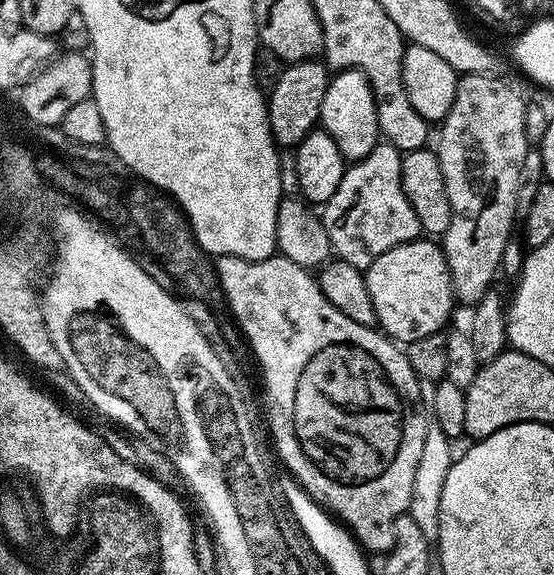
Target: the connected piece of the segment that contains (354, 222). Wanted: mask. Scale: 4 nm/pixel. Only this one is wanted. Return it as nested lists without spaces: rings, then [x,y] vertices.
[[[383,140],[359,162],[350,163],[343,171],[341,184],[337,184],[337,192],[329,199],[321,210],[325,224],[325,232],[329,234],[334,257],[341,262],[353,264],[353,268],[367,271],[377,260],[377,256],[385,256],[389,248],[397,248],[406,242],[414,242],[420,237],[417,212],[413,212],[413,204],[405,196],[405,188],[401,188],[401,160],[403,154],[390,142]]]

